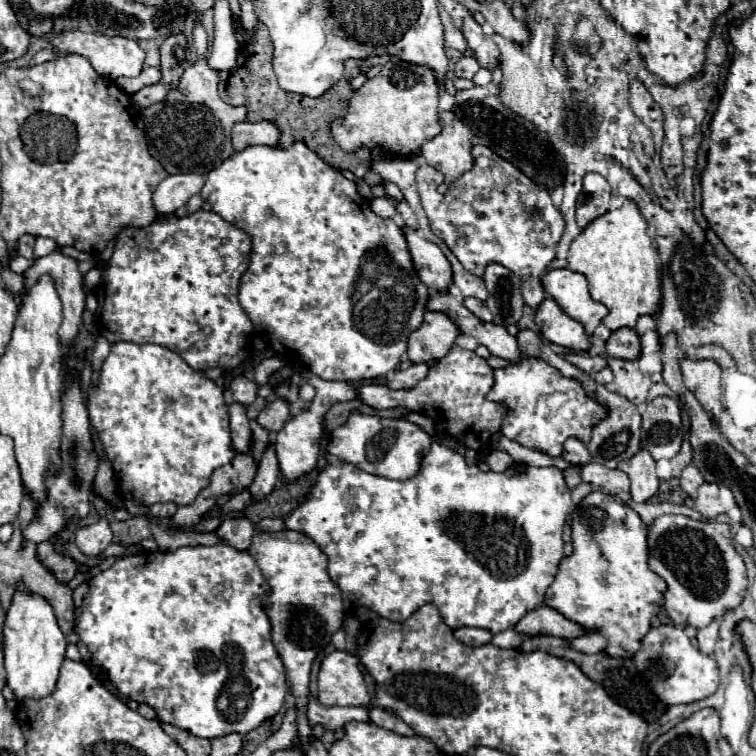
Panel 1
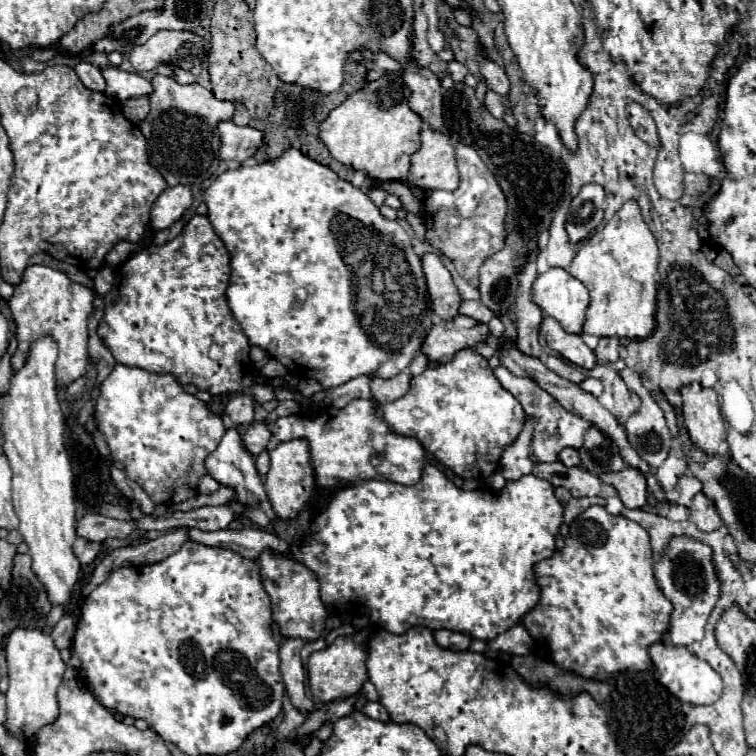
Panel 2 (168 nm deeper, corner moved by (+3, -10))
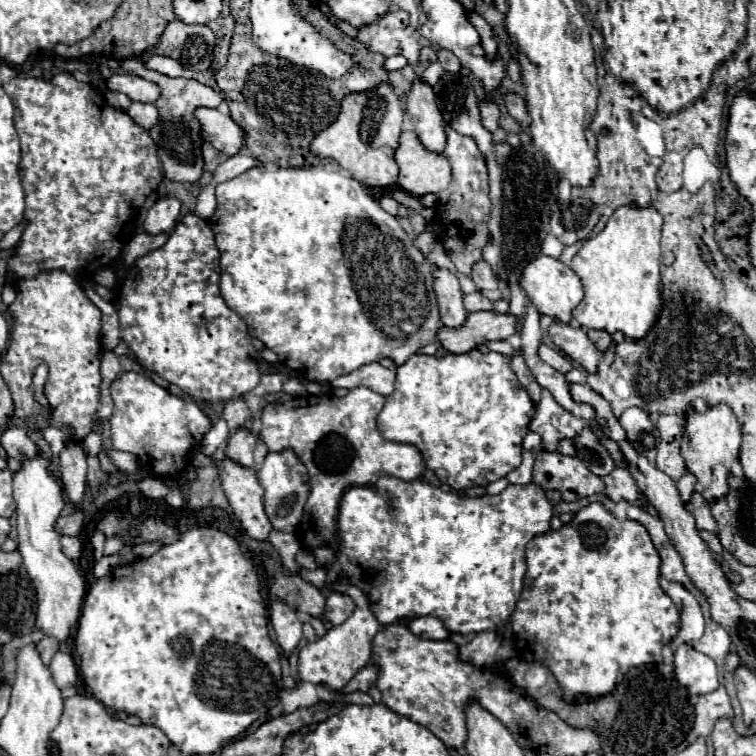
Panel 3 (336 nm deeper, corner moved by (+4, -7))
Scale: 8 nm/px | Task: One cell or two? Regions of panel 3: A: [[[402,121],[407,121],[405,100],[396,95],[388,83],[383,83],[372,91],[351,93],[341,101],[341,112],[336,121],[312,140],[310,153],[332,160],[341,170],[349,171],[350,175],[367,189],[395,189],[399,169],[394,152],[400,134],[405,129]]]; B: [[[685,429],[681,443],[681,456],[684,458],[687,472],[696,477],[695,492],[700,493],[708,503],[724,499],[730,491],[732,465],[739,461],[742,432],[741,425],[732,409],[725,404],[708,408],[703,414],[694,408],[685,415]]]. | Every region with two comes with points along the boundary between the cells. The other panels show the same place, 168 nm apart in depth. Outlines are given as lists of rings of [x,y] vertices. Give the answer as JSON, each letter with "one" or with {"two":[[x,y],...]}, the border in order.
{"A":"one","B":"one"}

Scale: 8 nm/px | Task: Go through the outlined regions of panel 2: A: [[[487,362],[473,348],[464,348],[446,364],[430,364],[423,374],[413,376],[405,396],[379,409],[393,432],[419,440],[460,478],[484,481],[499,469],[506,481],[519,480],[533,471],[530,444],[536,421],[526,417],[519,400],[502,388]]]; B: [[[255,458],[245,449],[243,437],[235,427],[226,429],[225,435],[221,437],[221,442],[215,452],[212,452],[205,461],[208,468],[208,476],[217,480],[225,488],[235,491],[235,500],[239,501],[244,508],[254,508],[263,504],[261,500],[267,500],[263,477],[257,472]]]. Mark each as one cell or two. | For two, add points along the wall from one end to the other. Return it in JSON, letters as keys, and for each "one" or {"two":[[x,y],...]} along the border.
{"A":{"two":[[526,417],[514,440],[502,450],[498,461],[499,468]]},"B":"one"}

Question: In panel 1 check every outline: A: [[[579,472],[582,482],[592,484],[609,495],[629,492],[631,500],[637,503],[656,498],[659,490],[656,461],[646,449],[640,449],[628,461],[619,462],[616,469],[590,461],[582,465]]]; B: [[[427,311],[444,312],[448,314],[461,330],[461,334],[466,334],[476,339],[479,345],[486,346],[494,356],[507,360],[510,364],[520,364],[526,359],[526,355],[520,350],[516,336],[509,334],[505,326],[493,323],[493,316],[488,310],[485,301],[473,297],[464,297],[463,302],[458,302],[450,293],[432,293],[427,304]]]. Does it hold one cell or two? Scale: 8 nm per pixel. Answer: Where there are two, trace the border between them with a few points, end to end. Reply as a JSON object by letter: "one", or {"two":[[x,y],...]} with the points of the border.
{"A":{"two":[[617,468],[627,476],[629,491]]},"B":{"two":[[462,303],[481,320],[492,322]]}}

